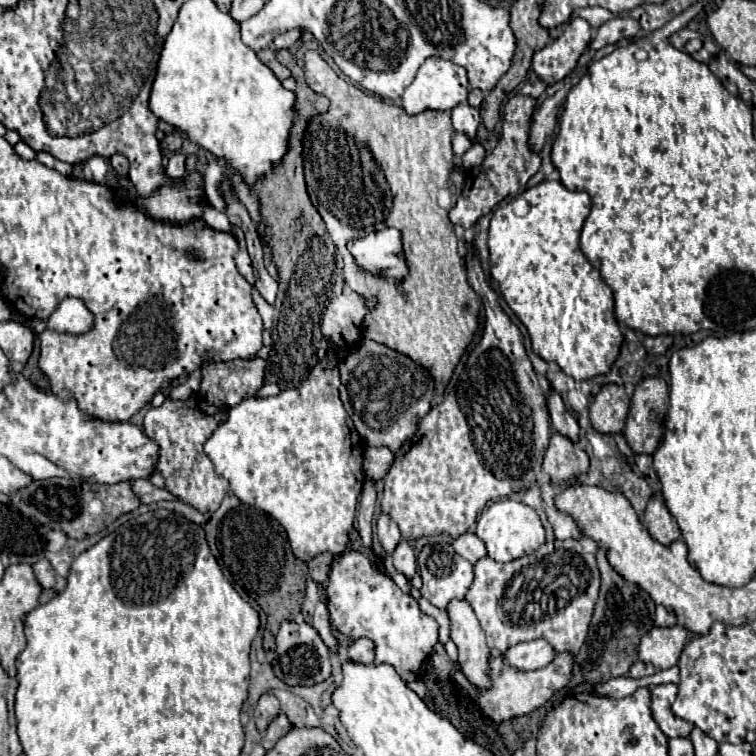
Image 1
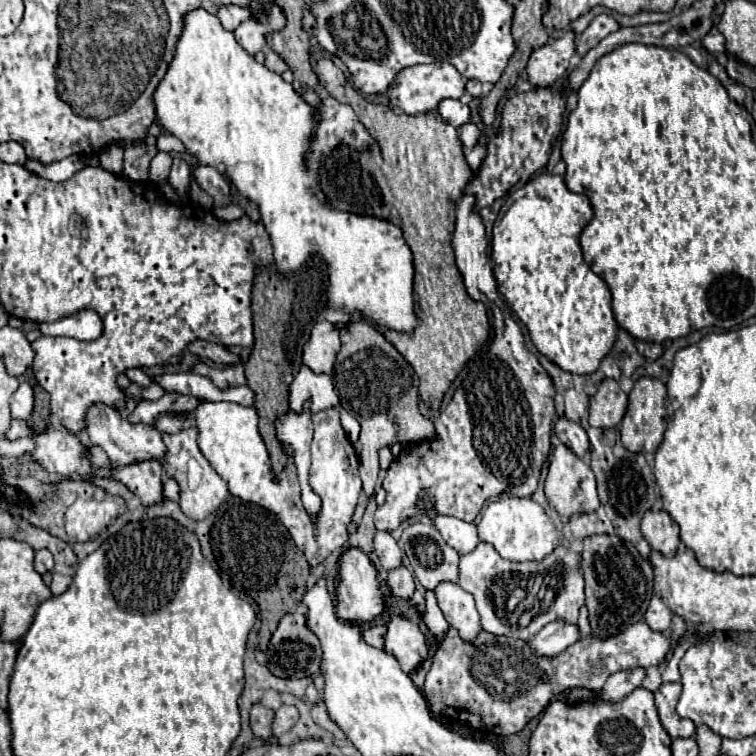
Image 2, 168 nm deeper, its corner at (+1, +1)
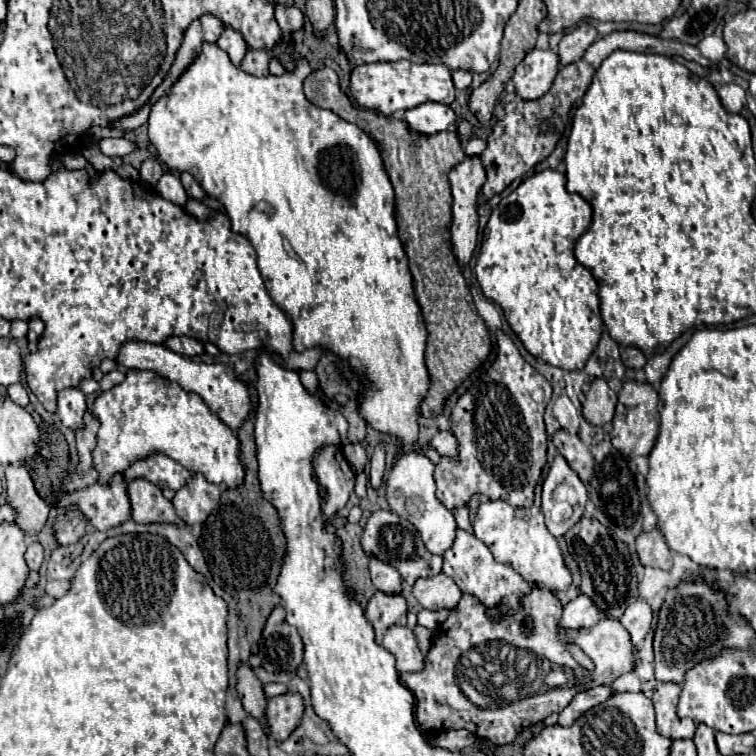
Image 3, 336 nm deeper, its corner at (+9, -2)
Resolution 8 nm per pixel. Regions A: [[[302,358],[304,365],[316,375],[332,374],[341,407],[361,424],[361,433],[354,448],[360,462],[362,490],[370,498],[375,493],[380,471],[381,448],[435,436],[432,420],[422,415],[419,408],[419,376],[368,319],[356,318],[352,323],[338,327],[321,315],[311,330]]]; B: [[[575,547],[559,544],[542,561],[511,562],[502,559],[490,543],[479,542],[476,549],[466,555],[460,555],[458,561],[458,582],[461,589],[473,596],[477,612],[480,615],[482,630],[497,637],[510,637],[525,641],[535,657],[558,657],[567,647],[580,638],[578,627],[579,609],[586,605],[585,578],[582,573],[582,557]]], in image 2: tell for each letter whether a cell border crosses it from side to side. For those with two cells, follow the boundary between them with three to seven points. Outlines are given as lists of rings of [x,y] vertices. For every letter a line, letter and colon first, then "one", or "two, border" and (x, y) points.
A: two, border (339, 327), (340, 350), (336, 354), (332, 373)
B: two, border (577, 625), (559, 619), (553, 620), (548, 622), (528, 642)

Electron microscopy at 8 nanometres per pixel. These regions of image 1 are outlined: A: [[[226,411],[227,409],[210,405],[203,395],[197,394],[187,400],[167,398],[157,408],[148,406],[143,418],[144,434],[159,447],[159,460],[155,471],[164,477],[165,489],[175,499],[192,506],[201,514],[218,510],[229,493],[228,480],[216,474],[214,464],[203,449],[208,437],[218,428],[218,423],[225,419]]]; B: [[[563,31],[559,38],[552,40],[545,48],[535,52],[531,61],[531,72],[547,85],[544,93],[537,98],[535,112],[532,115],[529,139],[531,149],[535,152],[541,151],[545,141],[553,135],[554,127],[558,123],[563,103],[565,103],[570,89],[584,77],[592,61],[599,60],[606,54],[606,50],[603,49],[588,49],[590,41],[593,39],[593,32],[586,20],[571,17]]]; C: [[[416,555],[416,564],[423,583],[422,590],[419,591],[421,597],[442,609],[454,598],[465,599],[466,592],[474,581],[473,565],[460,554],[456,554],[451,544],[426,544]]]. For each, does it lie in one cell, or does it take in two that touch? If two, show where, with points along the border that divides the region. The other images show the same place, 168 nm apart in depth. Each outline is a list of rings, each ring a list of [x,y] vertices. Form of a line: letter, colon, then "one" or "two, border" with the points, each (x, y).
A: one
B: two, border (587, 49), (579, 56), (570, 73), (547, 85)
C: one

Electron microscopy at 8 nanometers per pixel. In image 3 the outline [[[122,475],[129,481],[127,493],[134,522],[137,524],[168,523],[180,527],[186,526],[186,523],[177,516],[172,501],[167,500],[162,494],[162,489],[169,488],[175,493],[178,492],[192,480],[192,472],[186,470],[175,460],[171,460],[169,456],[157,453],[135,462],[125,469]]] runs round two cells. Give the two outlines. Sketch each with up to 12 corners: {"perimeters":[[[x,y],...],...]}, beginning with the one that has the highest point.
{"perimeters":[[[159,453],[135,462],[122,475],[175,493],[192,472]],[[152,482],[128,483],[132,520],[184,527],[172,501]]]}

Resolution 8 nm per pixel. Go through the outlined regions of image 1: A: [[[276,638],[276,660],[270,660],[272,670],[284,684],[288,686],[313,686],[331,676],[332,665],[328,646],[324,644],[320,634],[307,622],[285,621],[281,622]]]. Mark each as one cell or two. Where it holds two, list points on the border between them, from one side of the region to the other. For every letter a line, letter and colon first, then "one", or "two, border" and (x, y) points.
A: one

